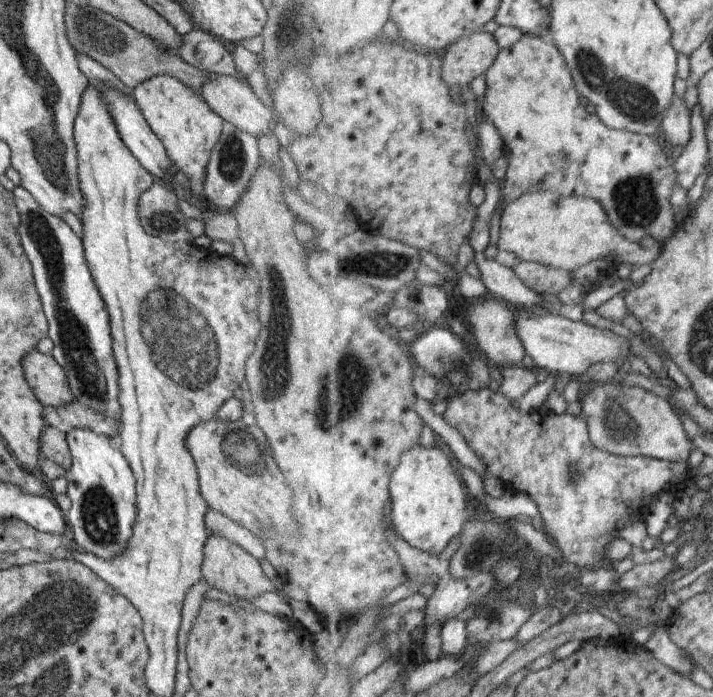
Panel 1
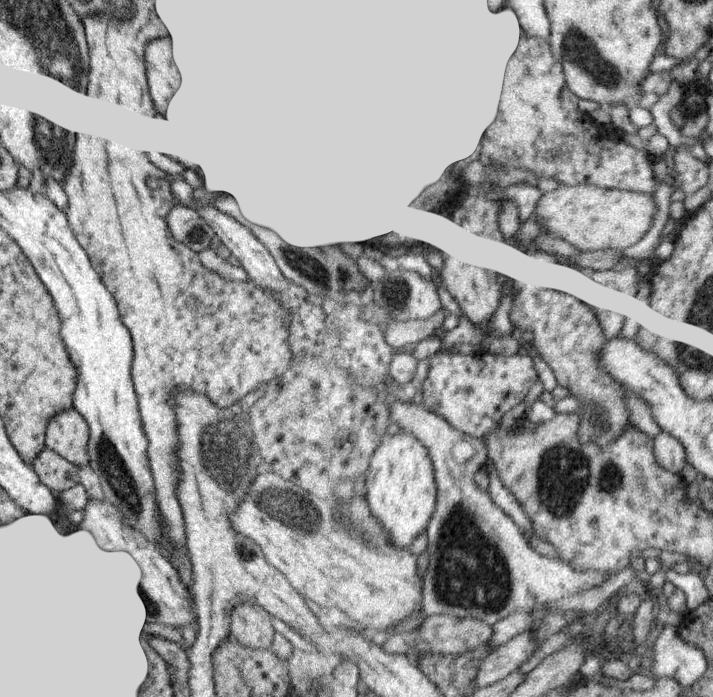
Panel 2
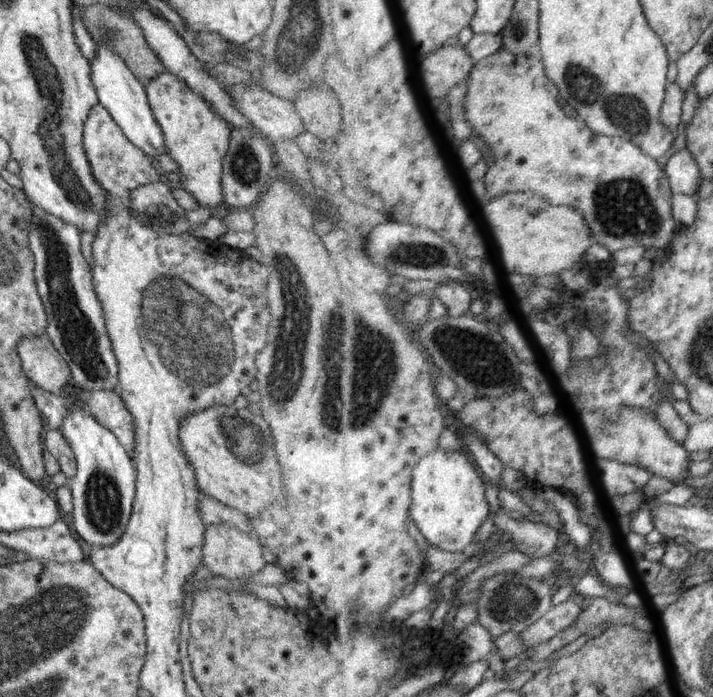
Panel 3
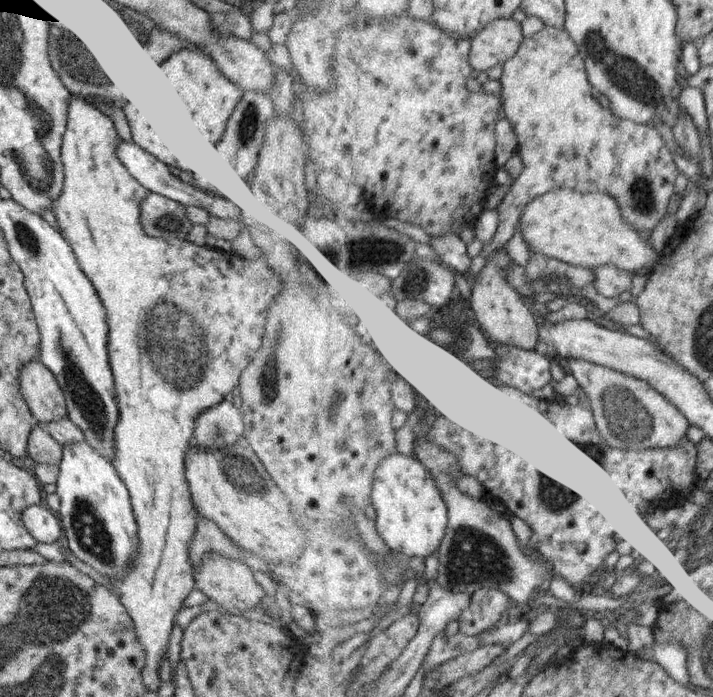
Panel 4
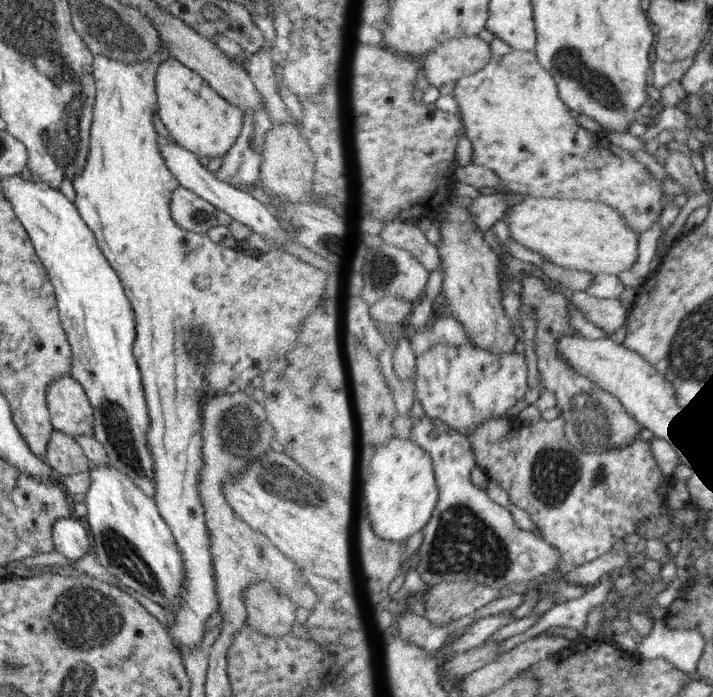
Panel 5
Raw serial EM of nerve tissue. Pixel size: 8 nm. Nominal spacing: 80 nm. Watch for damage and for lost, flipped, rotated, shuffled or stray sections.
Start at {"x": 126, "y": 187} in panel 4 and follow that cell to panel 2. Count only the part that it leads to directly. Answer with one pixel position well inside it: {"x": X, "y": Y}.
{"x": 187, "y": 331}

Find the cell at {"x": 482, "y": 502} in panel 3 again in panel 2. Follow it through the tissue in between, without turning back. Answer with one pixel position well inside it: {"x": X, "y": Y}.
{"x": 401, "y": 485}

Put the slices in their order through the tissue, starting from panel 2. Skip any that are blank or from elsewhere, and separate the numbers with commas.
2, 5, 4, 1, 3

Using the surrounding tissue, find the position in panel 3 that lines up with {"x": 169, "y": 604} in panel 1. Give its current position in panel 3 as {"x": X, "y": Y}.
{"x": 173, "y": 602}

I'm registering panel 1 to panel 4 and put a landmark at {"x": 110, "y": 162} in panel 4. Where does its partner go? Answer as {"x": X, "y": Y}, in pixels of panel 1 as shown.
{"x": 122, "y": 147}

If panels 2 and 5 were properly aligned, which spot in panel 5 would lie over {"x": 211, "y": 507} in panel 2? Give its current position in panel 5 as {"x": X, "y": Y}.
{"x": 226, "y": 494}

